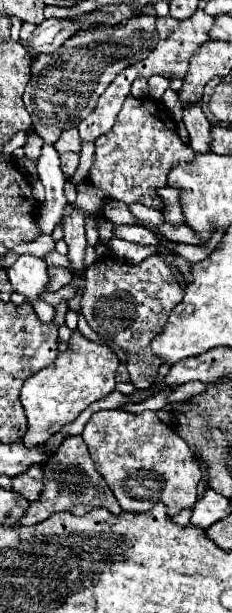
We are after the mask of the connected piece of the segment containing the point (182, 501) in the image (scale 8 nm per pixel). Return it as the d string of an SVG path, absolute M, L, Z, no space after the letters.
M124 409L96 411L86 423L82 439L88 445L96 469L106 479L124 511L144 513L156 503L164 503L168 515L174 517L184 509L192 509L196 503L196 487L202 473L194 453L170 425L156 417L154 411L142 411L138 415Z

